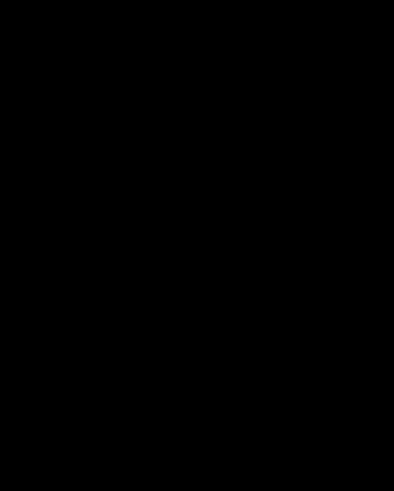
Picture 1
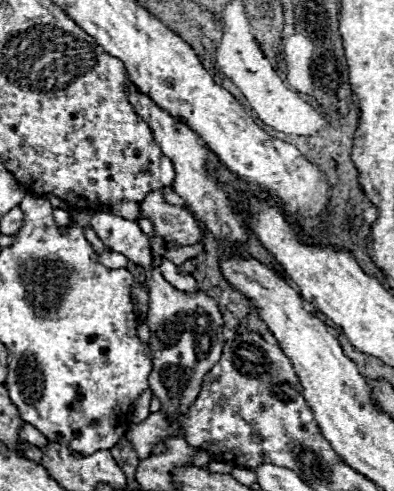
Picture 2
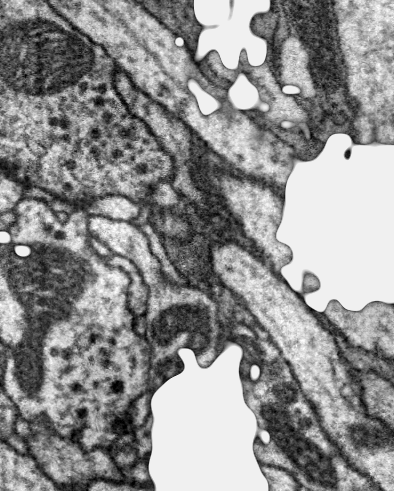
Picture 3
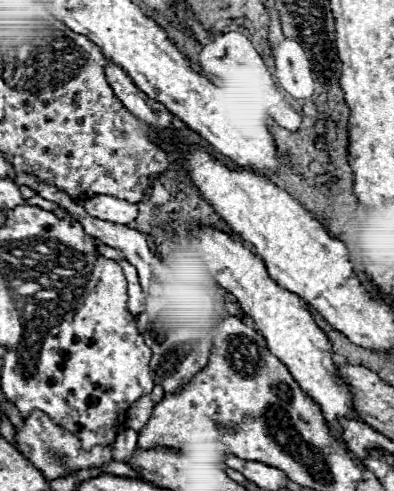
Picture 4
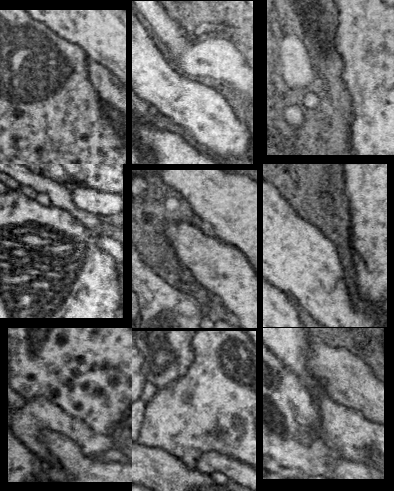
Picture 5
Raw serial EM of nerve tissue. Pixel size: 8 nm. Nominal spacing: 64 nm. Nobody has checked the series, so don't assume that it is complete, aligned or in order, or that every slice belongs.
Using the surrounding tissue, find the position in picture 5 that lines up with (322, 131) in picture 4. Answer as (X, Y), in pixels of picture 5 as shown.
(326, 122)

